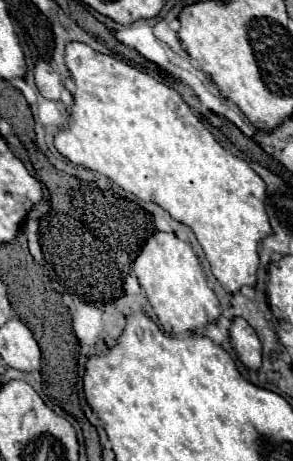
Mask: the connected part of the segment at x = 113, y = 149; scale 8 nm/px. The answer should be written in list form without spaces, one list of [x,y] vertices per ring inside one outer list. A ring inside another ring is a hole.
[[[77,41],[67,45],[65,61],[77,91],[71,107],[73,119],[69,127],[55,137],[57,151],[71,163],[113,179],[113,183],[139,199],[161,205],[175,221],[191,227],[205,251],[211,273],[229,293],[237,293],[245,285],[253,287],[257,283],[259,243],[271,235],[271,223],[265,209],[267,187],[263,179],[245,161],[225,151],[191,113],[181,95],[163,81],[151,79],[147,73],[141,73],[131,65],[123,65],[123,61],[112,56],[101,55],[89,45]]]

